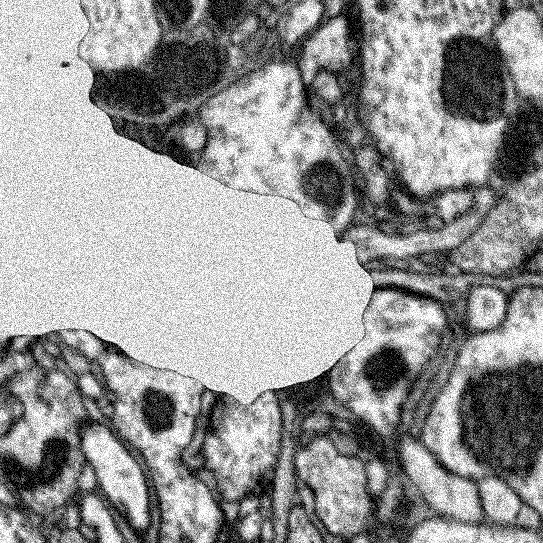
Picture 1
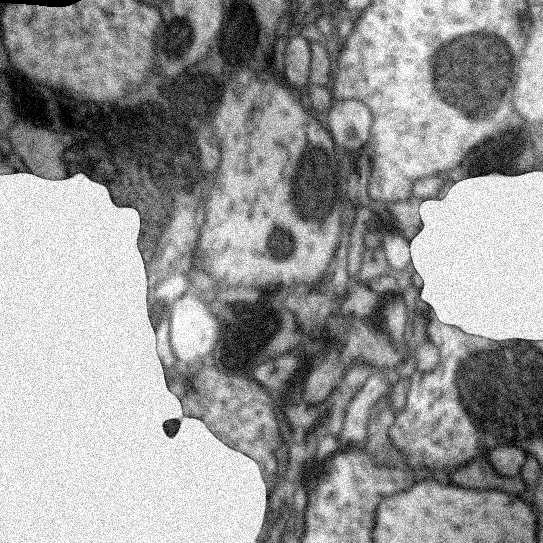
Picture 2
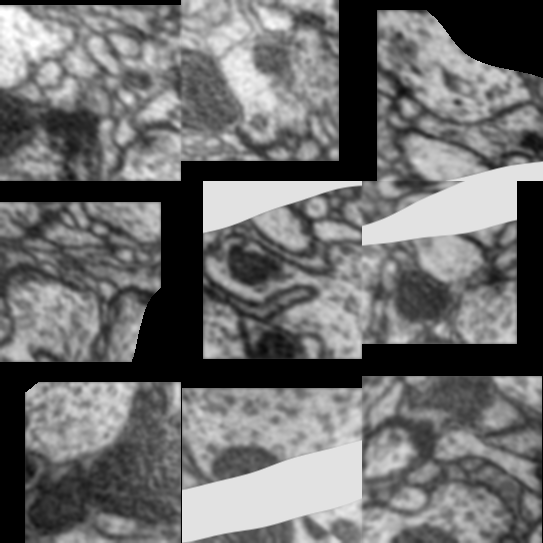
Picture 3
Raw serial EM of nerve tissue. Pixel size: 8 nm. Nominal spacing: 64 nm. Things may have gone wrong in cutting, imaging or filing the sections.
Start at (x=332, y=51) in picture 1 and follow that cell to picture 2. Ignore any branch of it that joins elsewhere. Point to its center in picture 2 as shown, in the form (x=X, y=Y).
(x=320, y=71)

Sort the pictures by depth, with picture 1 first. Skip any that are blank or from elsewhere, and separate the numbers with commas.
1, 3, 2

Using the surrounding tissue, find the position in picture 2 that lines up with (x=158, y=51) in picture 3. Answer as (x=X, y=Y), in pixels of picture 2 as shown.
(x=364, y=263)

